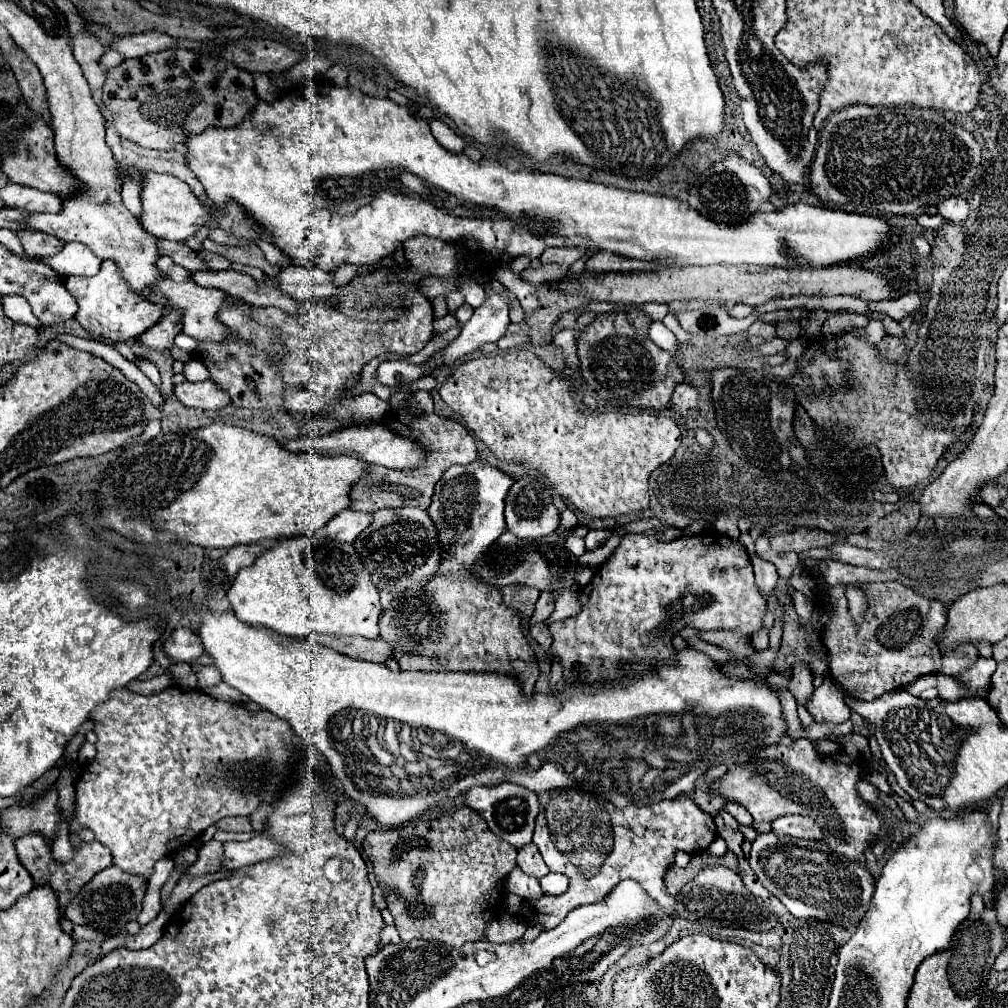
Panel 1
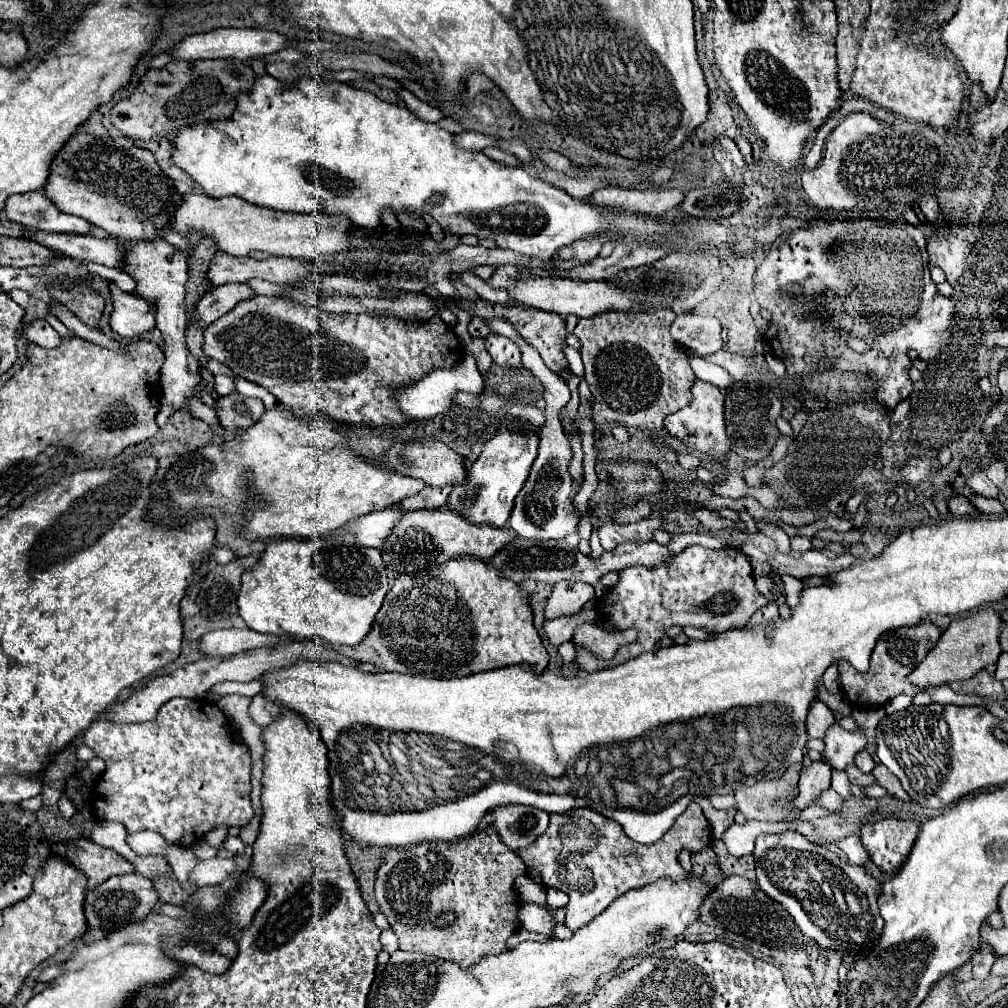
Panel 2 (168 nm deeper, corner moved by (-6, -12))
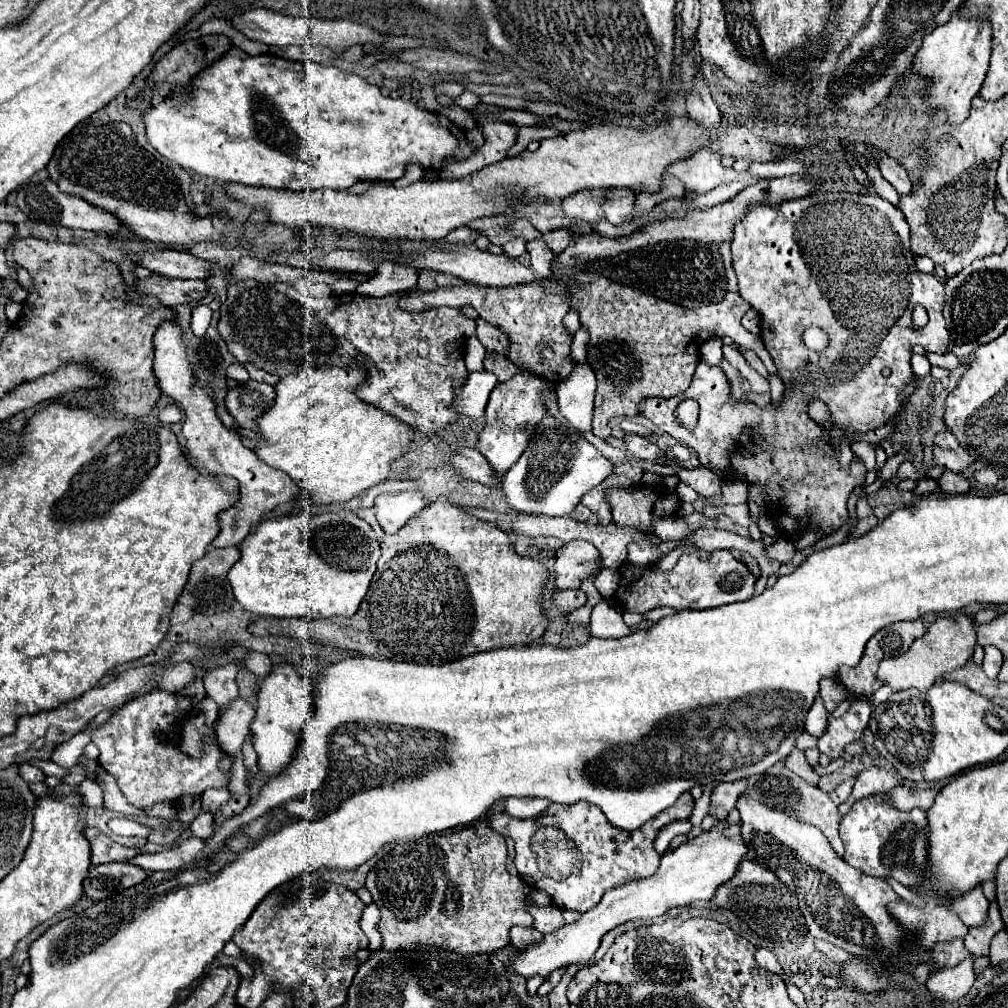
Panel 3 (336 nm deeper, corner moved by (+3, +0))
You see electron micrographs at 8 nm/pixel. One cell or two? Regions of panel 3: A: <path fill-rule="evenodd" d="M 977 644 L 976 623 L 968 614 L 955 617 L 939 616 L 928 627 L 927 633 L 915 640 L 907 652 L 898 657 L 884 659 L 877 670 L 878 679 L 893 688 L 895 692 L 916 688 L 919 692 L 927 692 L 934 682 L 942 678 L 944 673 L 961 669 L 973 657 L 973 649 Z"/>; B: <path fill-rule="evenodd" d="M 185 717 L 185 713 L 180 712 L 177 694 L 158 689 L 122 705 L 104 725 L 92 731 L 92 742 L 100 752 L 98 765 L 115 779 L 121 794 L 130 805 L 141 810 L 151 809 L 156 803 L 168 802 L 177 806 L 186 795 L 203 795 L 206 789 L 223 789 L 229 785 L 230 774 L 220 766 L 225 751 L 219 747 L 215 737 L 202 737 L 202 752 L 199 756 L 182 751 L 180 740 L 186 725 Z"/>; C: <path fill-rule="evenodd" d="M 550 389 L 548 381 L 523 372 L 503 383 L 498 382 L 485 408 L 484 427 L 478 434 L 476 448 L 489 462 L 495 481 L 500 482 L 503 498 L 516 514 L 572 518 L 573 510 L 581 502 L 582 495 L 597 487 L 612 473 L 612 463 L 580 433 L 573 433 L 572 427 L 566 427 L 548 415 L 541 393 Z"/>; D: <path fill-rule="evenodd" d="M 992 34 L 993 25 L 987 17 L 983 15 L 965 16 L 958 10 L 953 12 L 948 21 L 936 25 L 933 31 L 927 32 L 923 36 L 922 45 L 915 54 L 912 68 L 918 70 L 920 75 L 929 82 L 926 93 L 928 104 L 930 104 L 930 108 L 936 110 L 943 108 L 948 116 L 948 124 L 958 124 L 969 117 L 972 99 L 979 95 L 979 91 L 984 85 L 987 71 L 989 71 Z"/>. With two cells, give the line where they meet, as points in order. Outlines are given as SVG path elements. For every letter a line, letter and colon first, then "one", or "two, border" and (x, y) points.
A: one
B: one
C: two, border (547, 415), (535, 426), (520, 457), (499, 481)
D: one

